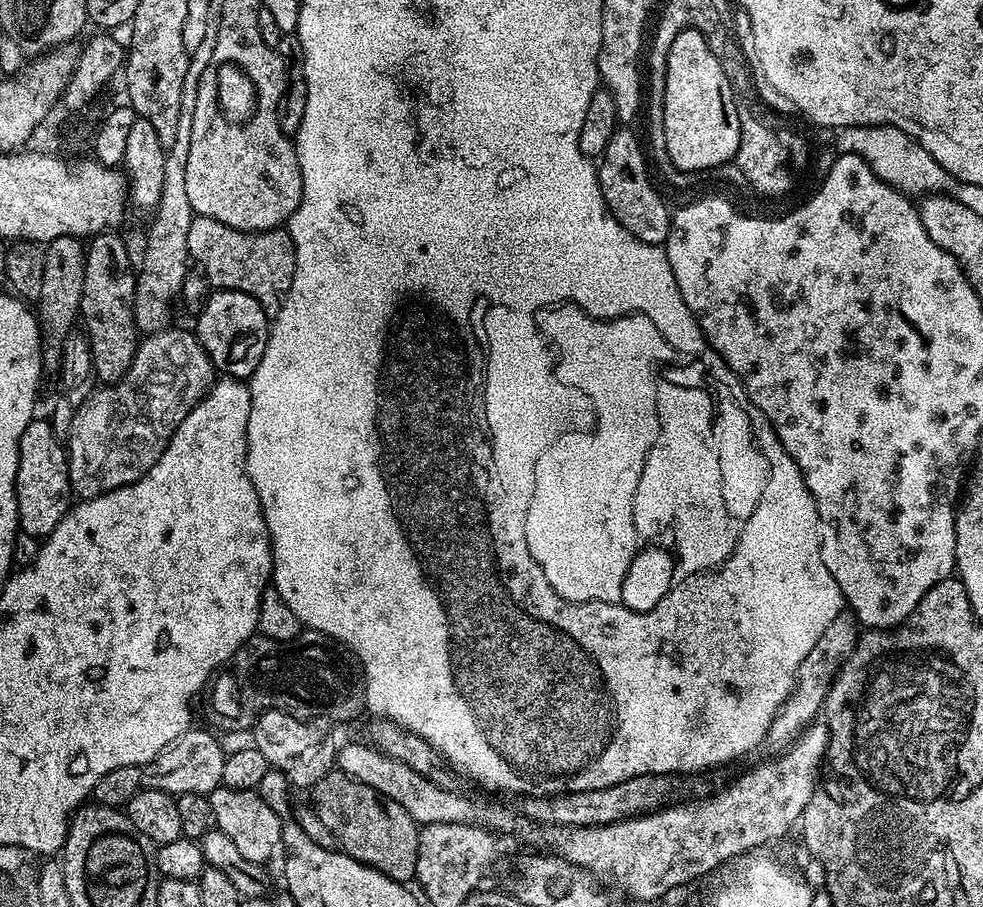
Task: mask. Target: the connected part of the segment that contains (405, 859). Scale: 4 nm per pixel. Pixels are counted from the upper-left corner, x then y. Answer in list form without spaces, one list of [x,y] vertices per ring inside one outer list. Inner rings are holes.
[[[339,770],[326,773],[317,784],[313,784],[310,795],[312,795],[311,807],[315,808],[318,818],[322,818],[326,830],[330,830],[330,834],[334,834],[339,851],[362,862],[367,868],[373,868],[386,874],[386,878],[391,880],[408,882],[415,877],[420,828],[416,820],[410,818],[410,814],[406,814],[406,810],[402,810],[402,806],[398,806],[398,802],[394,802],[389,796],[380,795],[370,786],[350,778]]]

